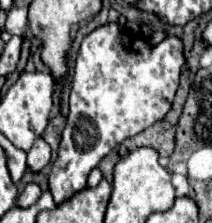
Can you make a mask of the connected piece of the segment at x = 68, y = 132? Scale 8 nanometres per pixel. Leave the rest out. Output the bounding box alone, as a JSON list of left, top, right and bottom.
[50,22,186,204]

